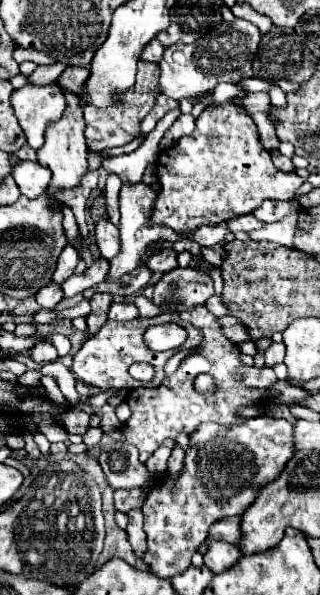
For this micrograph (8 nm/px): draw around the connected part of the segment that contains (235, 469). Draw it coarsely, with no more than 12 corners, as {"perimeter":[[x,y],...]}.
{"perimeter":[[198,424],[142,506],[142,566],[182,574],[294,456],[294,426]]}

